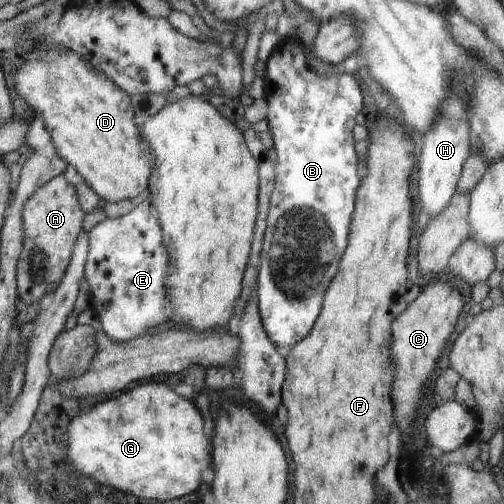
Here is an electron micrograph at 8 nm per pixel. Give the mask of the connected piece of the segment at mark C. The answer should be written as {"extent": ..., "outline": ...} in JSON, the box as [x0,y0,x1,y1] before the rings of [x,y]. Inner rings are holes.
{"extent":[392,277,463,430],"outline":[[[434,277],[428,280],[428,288],[392,324],[392,404],[396,410],[396,424],[400,430],[414,428],[414,414],[424,394],[424,386],[432,376],[438,358],[448,344],[448,338],[454,332],[463,304],[461,293],[448,284],[446,277]]]}

